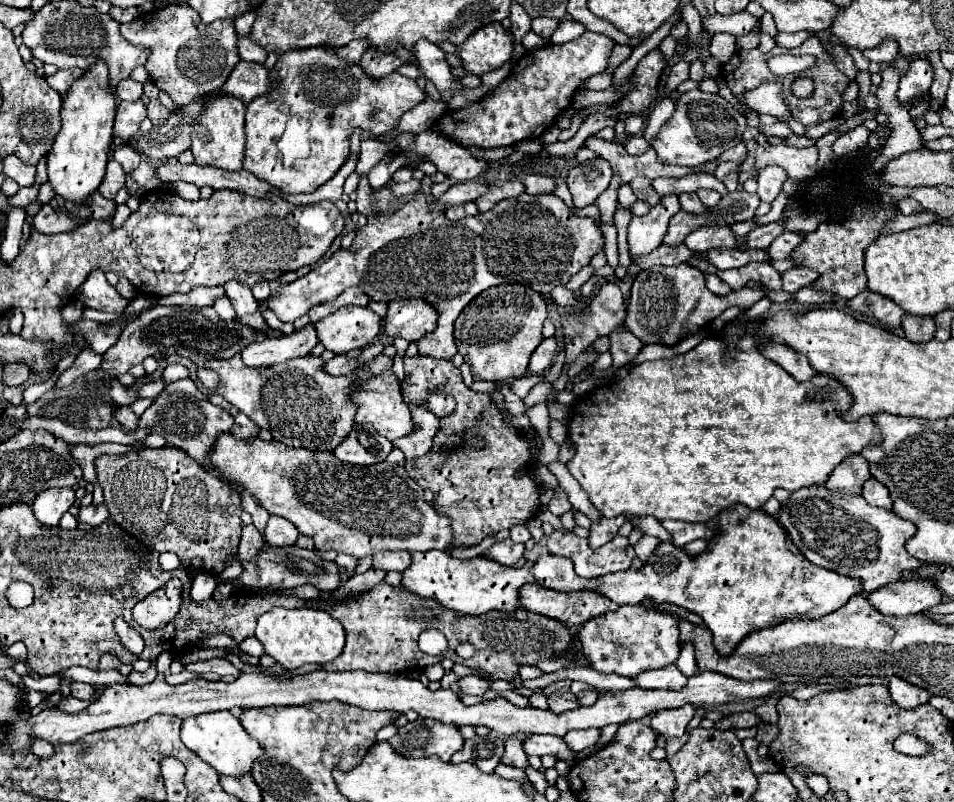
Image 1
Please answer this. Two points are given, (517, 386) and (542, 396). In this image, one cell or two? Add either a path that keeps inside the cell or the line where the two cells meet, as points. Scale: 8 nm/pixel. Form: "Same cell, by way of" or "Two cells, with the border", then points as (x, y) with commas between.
Two cells, with the border (524, 399), (526, 398), (526, 396), (528, 396), (530, 390), (532, 390), (532, 388), (536, 386), (536, 384), (540, 384), (540, 382), (548, 382)

